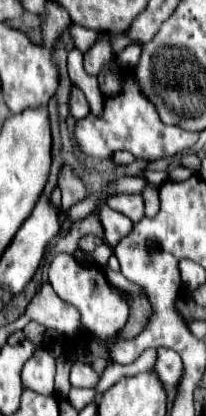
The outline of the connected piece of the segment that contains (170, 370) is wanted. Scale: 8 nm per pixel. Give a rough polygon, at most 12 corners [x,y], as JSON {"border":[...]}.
{"border":[[157,349],[155,375],[175,389],[183,365],[175,351]]}

